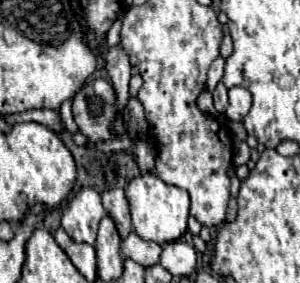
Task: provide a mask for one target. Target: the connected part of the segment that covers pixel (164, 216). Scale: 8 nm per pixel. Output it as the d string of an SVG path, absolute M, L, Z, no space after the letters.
M142 174L130 180L130 184L126 186L126 198L130 202L132 230L140 238L152 240L156 244L166 244L184 236L190 206L190 196L186 190L162 182L156 174Z

